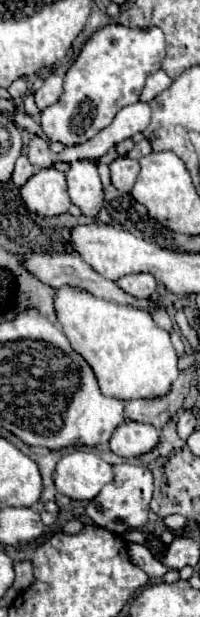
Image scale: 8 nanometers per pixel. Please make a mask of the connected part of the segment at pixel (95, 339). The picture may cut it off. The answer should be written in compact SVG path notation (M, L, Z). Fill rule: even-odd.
M74 286L56 290L54 308L72 348L92 366L104 396L164 398L164 394L168 394L172 382L178 378L178 356L170 334L162 330L146 310L96 298Z

